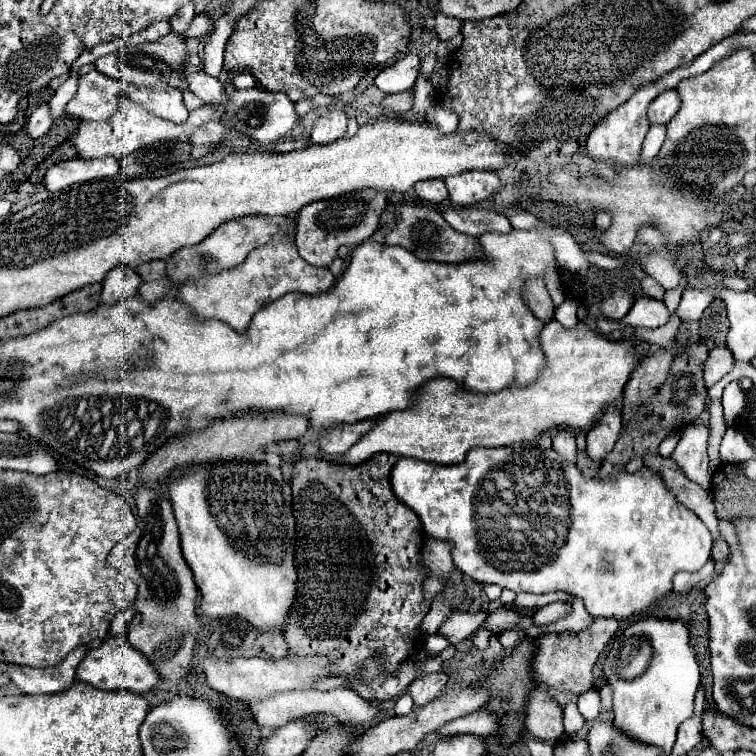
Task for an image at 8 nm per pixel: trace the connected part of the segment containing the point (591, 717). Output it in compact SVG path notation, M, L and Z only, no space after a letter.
M589 690L585 694L579 696L577 700L577 706L579 706L579 712L585 716L587 722L595 722L599 712L601 712L601 706L599 706L599 692L597 690Z

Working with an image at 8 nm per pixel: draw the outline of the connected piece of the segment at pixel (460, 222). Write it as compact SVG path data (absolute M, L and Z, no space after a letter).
M449 206L443 210L443 218L457 230L469 236L478 237L486 232L509 234L513 226L509 224L505 214L483 210L475 206Z

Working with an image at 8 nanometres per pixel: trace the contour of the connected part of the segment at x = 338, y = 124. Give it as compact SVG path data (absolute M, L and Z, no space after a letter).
M331 110L313 124L311 142L313 144L331 144L331 142L343 138L345 132L347 132L345 112L343 110Z

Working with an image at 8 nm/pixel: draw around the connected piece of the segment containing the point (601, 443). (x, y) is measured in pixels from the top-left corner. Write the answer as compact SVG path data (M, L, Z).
M611 406L601 420L587 432L587 454L593 460L603 460L613 450L621 432L621 408Z

